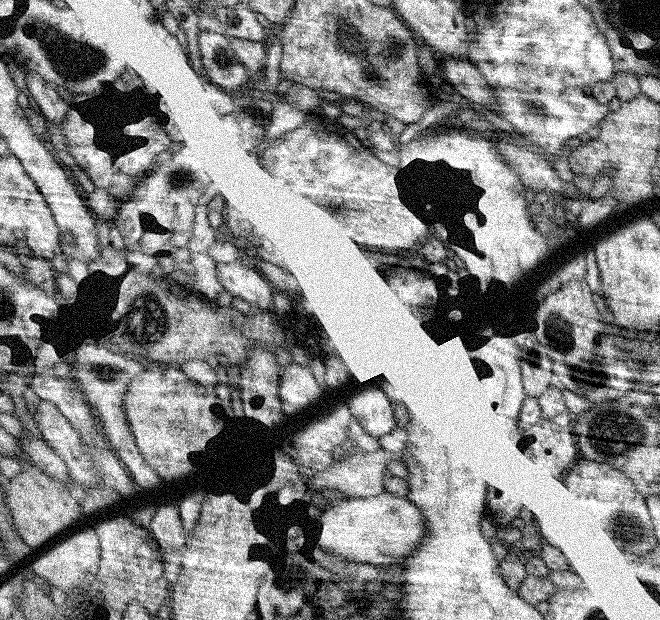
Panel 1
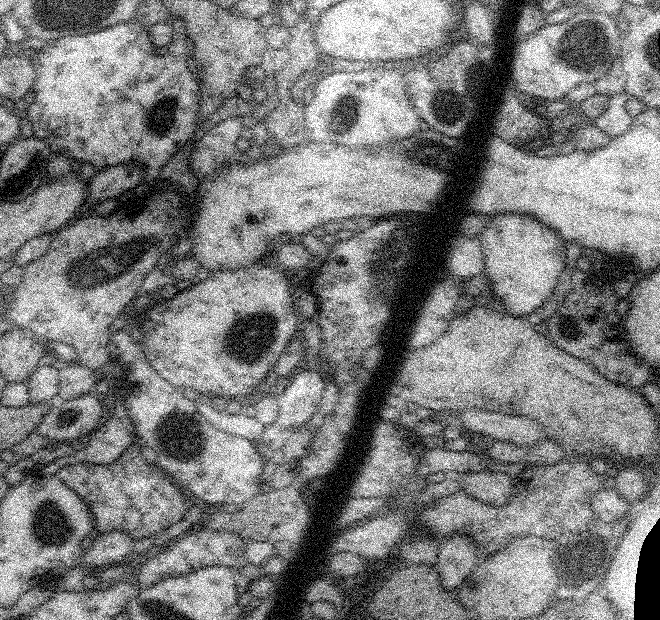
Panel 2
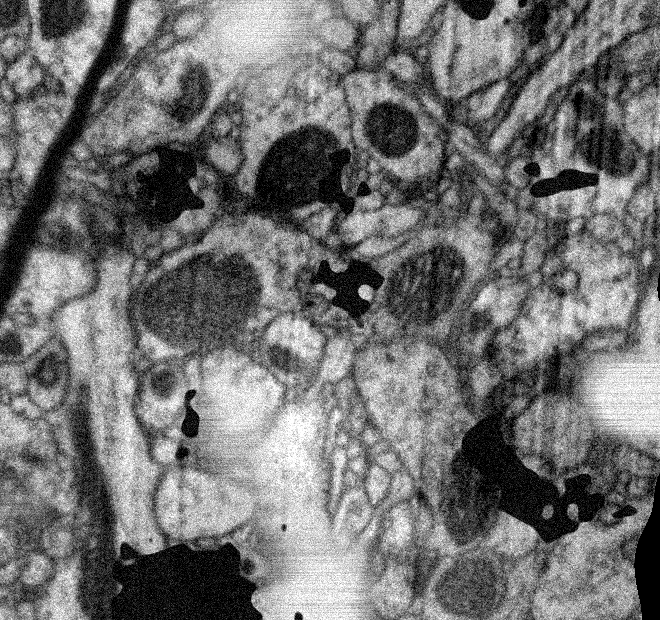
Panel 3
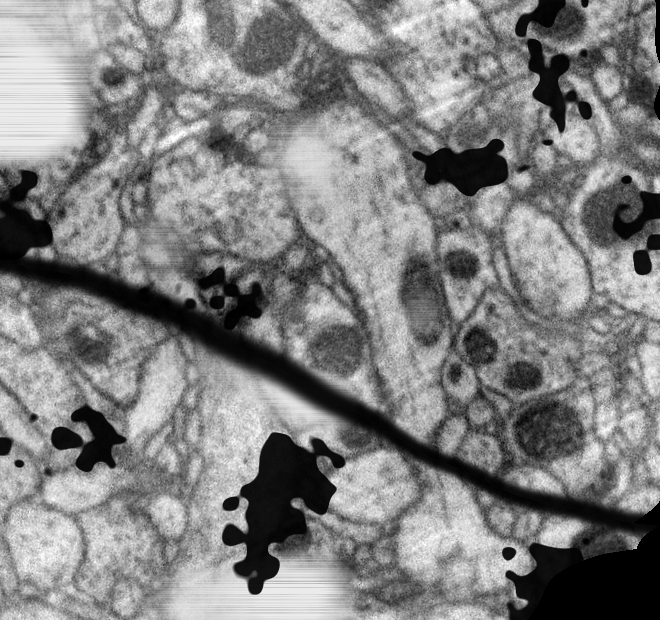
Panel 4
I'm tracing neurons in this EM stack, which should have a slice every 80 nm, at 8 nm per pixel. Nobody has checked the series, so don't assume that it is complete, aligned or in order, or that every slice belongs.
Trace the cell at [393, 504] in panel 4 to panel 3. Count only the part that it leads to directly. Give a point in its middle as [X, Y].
[192, 504]

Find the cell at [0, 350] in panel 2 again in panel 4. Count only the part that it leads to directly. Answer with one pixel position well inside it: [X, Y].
[157, 4]

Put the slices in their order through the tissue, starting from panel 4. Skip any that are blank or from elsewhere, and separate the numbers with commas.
4, 1, 2, 3

